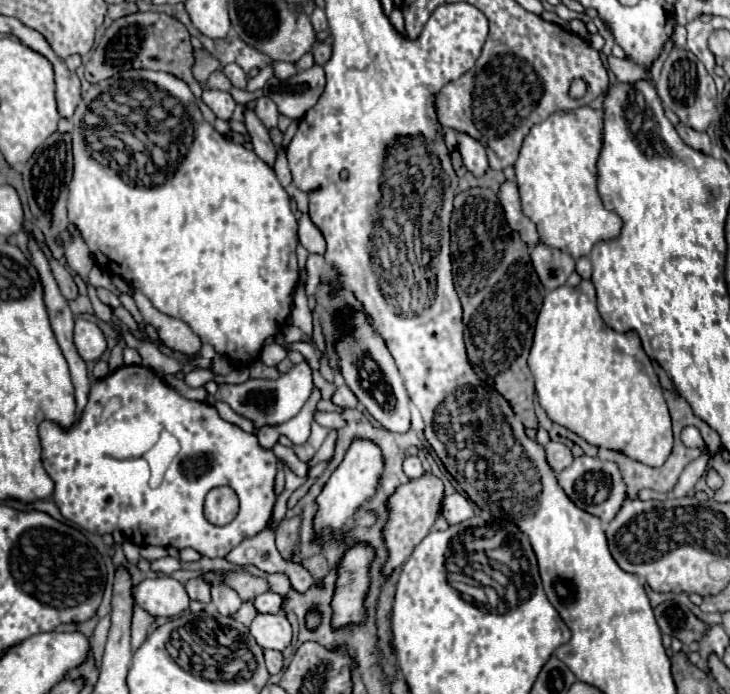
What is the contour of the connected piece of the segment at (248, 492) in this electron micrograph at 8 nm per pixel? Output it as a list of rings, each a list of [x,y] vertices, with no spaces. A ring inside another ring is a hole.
[[[121,366],[111,376],[103,380],[95,380],[93,392],[95,394],[91,398],[91,404],[85,406],[83,418],[73,428],[63,430],[53,422],[41,422],[39,426],[39,438],[43,446],[43,454],[41,454],[43,468],[55,482],[53,498],[67,520],[95,534],[107,534],[107,532],[111,534],[113,530],[119,528],[137,546],[153,544],[153,546],[173,546],[177,550],[193,548],[209,558],[225,558],[237,544],[257,536],[267,526],[267,520],[271,518],[277,500],[275,494],[277,456],[273,454],[273,450],[263,448],[255,434],[249,434],[239,426],[223,420],[215,410],[215,406],[207,402],[183,398],[167,382],[163,382],[163,378],[155,374],[155,370],[147,366]],[[215,486],[233,488],[241,502],[239,514],[227,526],[213,526],[203,516],[205,494]]]

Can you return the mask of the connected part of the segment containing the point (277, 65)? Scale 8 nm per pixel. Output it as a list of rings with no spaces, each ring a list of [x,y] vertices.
[[[273,62],[273,74],[279,78],[279,80],[285,80],[289,76],[293,76],[297,72],[295,64],[289,64],[289,62]]]

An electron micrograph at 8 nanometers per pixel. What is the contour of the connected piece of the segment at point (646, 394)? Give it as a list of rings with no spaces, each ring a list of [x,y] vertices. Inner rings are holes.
[[[581,280],[581,284],[575,288],[559,286],[545,296],[537,316],[533,346],[529,354],[529,370],[535,376],[539,404],[555,424],[565,426],[597,448],[621,452],[651,468],[663,466],[669,458],[673,448],[673,432],[659,376],[651,360],[645,356],[637,334],[619,334],[601,320],[591,280]]]

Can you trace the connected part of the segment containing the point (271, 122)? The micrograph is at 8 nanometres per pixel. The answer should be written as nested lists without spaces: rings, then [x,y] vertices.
[[[259,96],[257,98],[257,104],[255,104],[255,114],[263,122],[265,128],[275,128],[277,126],[279,110],[277,110],[277,106],[275,106],[275,102],[271,98]]]

